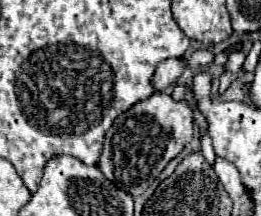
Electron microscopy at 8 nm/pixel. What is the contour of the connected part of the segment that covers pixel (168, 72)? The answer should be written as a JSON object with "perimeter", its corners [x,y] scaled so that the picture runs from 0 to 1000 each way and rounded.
{"perimeter":[[[655,264],[655,273],[617,282],[594,329],[594,412],[632,421],[640,403],[663,403],[709,319],[716,319],[709,264],[686,264],[686,273]]]}

